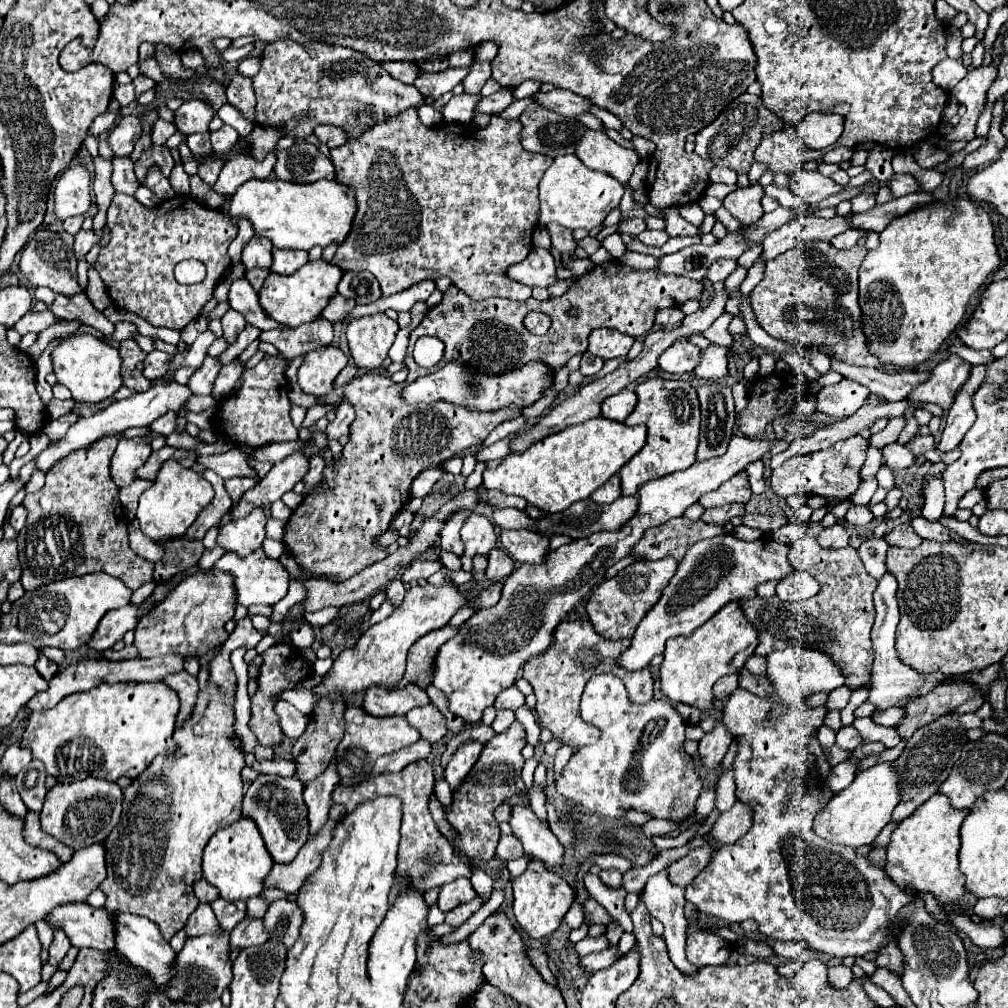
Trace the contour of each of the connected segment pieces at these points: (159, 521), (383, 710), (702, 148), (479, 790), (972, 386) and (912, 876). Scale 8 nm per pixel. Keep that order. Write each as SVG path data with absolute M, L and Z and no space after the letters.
M170 459L160 467L154 485L140 495L136 517L144 535L148 535L154 541L168 541L184 535L186 529L198 517L198 513L202 513L212 503L212 499L214 489L200 473L194 473L192 469L182 467L176 459Z
M406 685L402 689L384 689L384 687L370 687L364 695L362 709L370 715L406 715L414 707L428 705L430 699L424 689L418 685Z
M742 93L736 101L732 101L708 127L704 127L700 133L696 133L696 153L712 161L714 167L728 167L736 171L738 175L744 175L750 171L754 163L754 151L762 137L782 129L782 121L772 115L760 101L760 97Z
M514 721L508 731L492 737L484 745L484 751L476 761L474 771L470 771L466 783L458 791L454 791L454 803L452 803L452 811L448 813L448 821L460 833L458 847L472 859L480 857L488 861L494 857L500 839L500 829L492 813L504 799L512 797L518 789L524 789L524 783L520 779L520 771L524 765L524 757L522 757L524 745L526 745L526 731L522 723Z
M974 365L970 379L956 393L954 403L952 403L952 407L948 411L946 427L942 431L942 439L940 439L940 445L938 445L940 451L952 451L954 447L958 447L964 433L974 423L976 415L974 415L974 407L972 407L972 397L974 397L974 393L980 389L980 385L984 381L986 381L986 367L984 365Z
M932 795L892 833L884 871L898 887L914 887L918 893L930 891L942 905L954 905L964 895L964 875L958 869L960 837L958 829L966 819L966 809L954 809L946 795Z

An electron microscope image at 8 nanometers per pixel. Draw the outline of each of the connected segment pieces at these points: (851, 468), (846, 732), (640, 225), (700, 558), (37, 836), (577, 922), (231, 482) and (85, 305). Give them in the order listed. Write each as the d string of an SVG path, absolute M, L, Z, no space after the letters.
M856 435L840 443L834 443L828 449L790 457L778 469L772 471L770 487L780 497L790 497L792 493L806 493L806 495L822 495L826 499L848 499L858 489L860 483L858 471L866 461L866 449L868 443L860 435Z
M848 725L848 727L842 727L842 729L836 733L836 745L838 745L840 749L852 751L852 749L856 749L858 745L862 745L862 737L860 737L860 733L858 733L852 725Z
M636 217L618 223L618 233L628 233L628 235L632 235L632 237L640 235L644 229L646 229L646 223L644 223L642 219L636 219Z
M724 533L714 539L698 541L690 547L684 561L678 565L676 575L670 579L660 601L648 611L630 641L630 647L616 659L626 671L640 671L650 665L656 655L664 653L664 643L670 637L690 635L704 625L726 603L754 597L754 587L764 581L778 581L790 571L788 545L780 545L770 537L758 541L742 541L732 533Z
M28 813L28 815L26 815L22 835L24 835L24 839L26 839L30 845L40 847L40 849L50 849L50 851L54 851L60 861L66 861L66 859L74 853L74 851L70 851L68 847L62 847L62 843L58 843L54 837L46 835L46 833L40 829L40 817L38 817L36 813Z
M574 903L572 907L570 907L570 911L566 913L566 917L564 917L564 921L566 921L566 925L570 927L570 929L578 929L580 925L582 925L582 907L578 905L578 903Z
M234 477L234 479L226 479L226 491L232 499L232 503L238 503L242 499L242 495L254 487L254 479L246 479L246 477Z
M76 293L72 297L66 295L56 295L58 301L62 301L62 311L54 311L54 301L50 305L50 311L58 317L58 319L80 319L82 323L94 327L96 331L100 331L104 337L114 333L114 325L104 317L102 311L98 311L86 293Z

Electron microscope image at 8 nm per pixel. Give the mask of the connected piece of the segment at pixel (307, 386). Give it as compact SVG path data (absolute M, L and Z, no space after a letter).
M326 345L304 353L304 361L298 369L298 385L302 391L324 399L332 393L332 383L348 359L336 345Z

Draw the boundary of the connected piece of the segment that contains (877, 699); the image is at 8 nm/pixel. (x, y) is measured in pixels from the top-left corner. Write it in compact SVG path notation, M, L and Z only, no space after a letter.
M886 573L876 591L874 591L874 605L876 605L876 621L872 627L872 645L874 645L874 667L870 671L870 693L868 693L868 703L872 703L876 707L876 711L884 711L890 707L906 707L910 701L930 693L932 689L936 689L942 681L944 675L942 673L922 673L918 669L912 669L908 665L904 665L898 659L896 647L894 647L894 633L896 633L896 625L898 625L898 603L896 603L896 589L898 583L896 579Z

